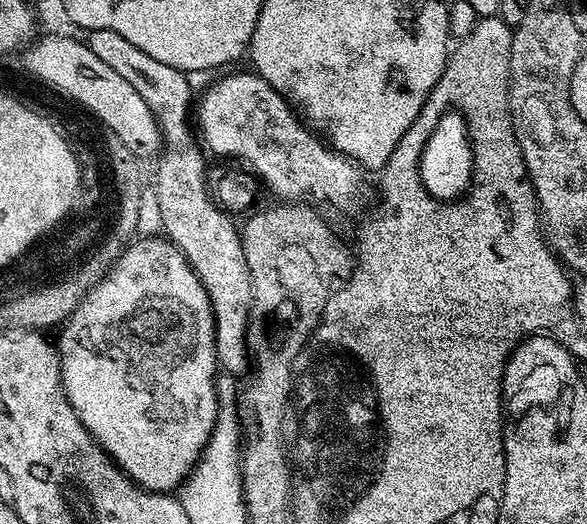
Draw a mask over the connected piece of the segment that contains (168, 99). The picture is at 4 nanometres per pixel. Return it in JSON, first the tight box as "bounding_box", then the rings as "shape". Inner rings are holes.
{"bounding_box":[86,29,194,121],"shape":[[[114,29],[89,31],[86,35],[86,42],[90,53],[95,53],[101,61],[106,61],[106,65],[110,65],[110,69],[114,69],[114,73],[118,73],[124,80],[130,81],[130,85],[134,85],[134,89],[138,89],[138,93],[142,93],[142,99],[146,101],[158,121],[184,119],[187,115],[189,118],[190,108],[194,103],[194,95],[192,99],[192,87],[188,84],[189,76],[185,72],[174,69],[170,65],[162,65],[162,61],[154,61],[154,57],[150,57],[150,53],[142,53],[142,49],[138,49],[138,45],[130,45],[130,41],[126,41],[126,37],[114,33]]]}

